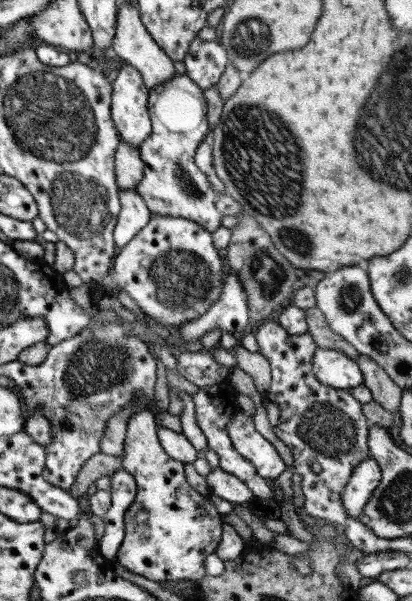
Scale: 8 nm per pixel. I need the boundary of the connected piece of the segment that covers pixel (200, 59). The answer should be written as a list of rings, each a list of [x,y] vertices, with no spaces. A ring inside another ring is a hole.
[[[197,36],[189,43],[182,62],[184,74],[202,90],[214,86],[228,64],[226,52],[217,40],[201,41]]]

